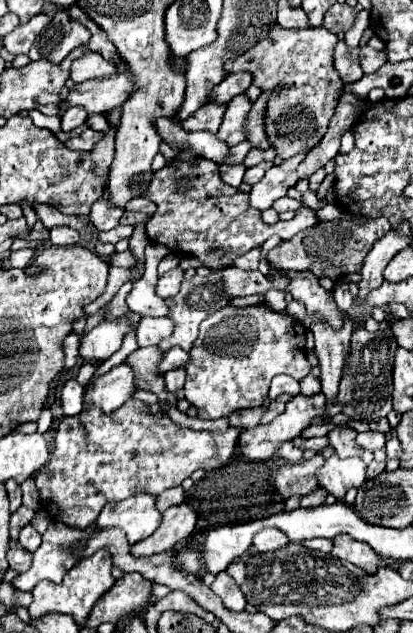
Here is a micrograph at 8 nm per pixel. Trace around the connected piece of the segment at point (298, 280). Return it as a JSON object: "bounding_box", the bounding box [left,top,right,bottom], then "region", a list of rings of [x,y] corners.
{"bounding_box":[287,271,343,327],"region":[[[287,271],[287,275],[291,275],[291,283],[287,285],[287,293],[293,295],[295,301],[305,303],[307,305],[307,315],[303,319],[303,325],[309,327],[311,317],[315,313],[323,315],[327,323],[331,323],[333,327],[341,327],[343,319],[341,319],[341,311],[335,305],[335,299],[329,295],[329,291],[325,291],[317,277],[311,275],[311,271]]]}

